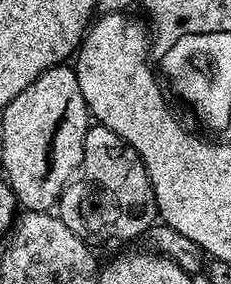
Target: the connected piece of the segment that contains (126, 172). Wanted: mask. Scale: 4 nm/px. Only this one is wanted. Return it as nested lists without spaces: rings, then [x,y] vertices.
[[[96,123],[88,127],[85,134],[85,146],[83,147],[83,162],[81,165],[81,177],[83,184],[72,182],[63,189],[59,195],[57,215],[77,235],[86,242],[93,240],[135,240],[151,231],[157,220],[155,195],[153,186],[149,182],[149,174],[143,165],[143,159],[113,130],[109,130],[104,124]]]

